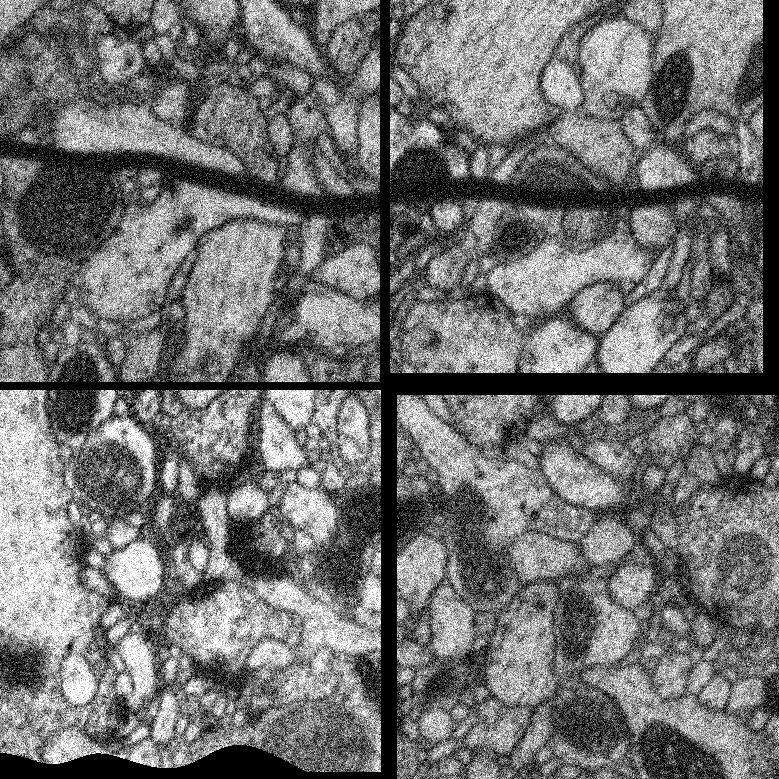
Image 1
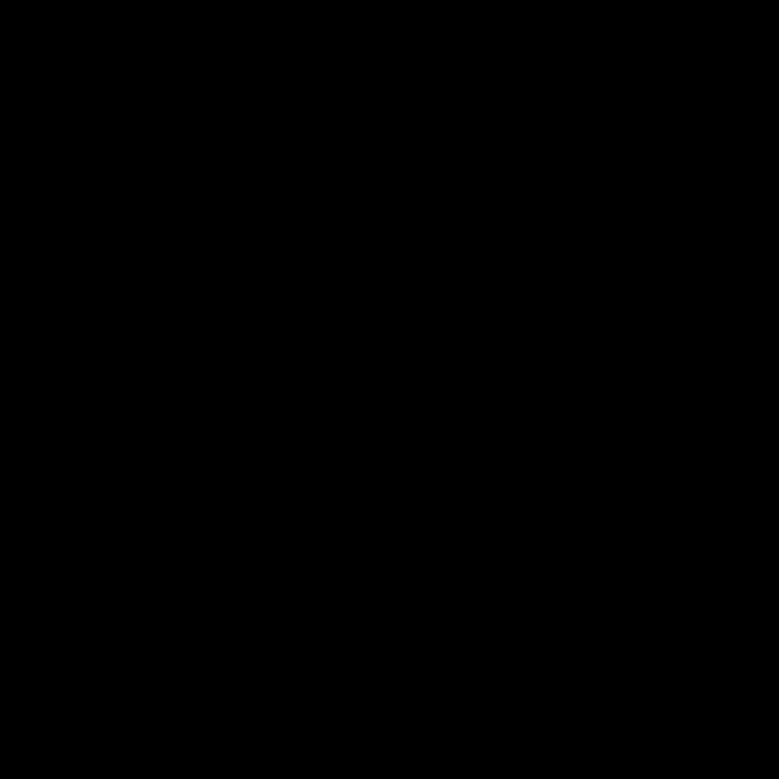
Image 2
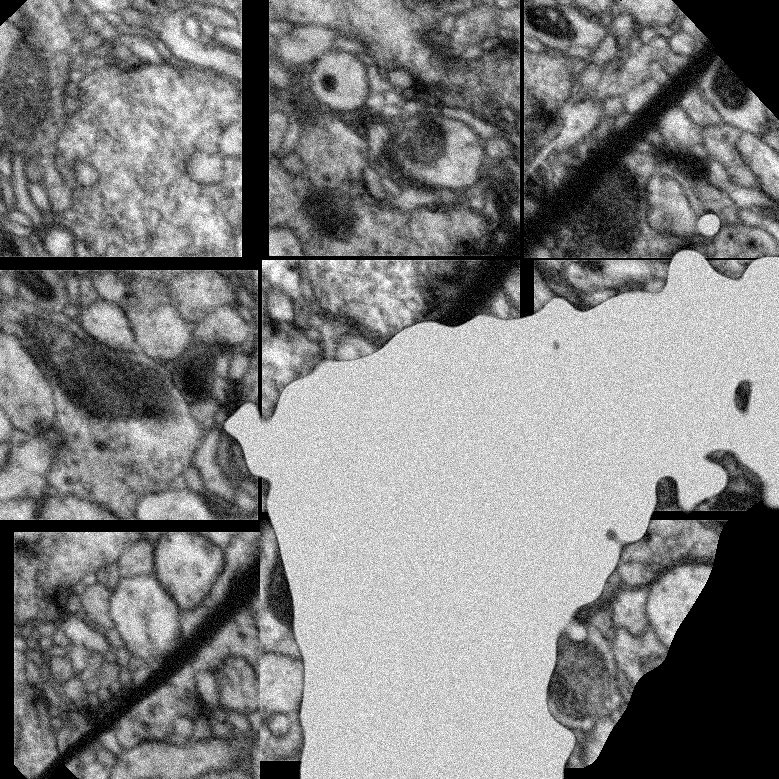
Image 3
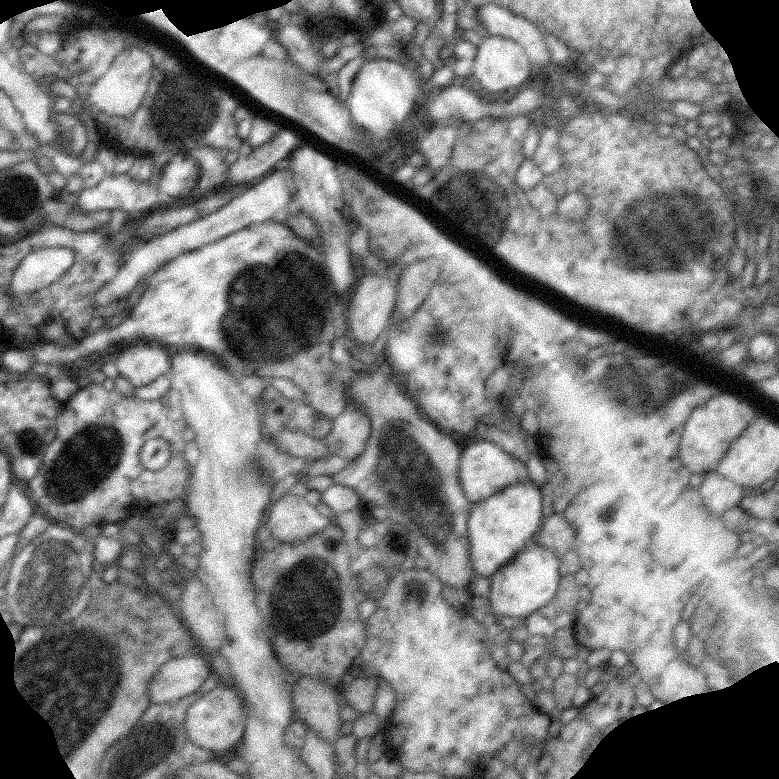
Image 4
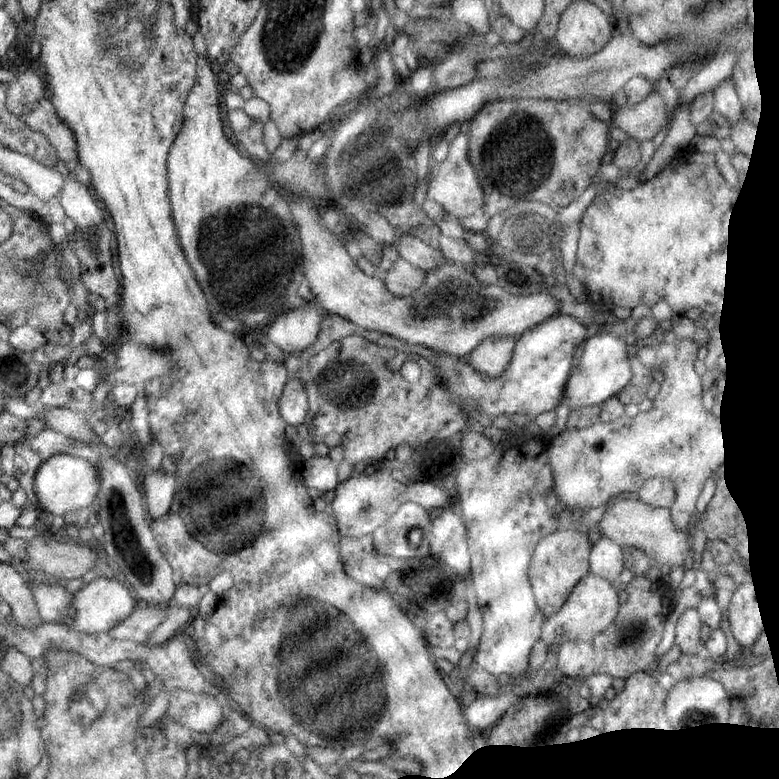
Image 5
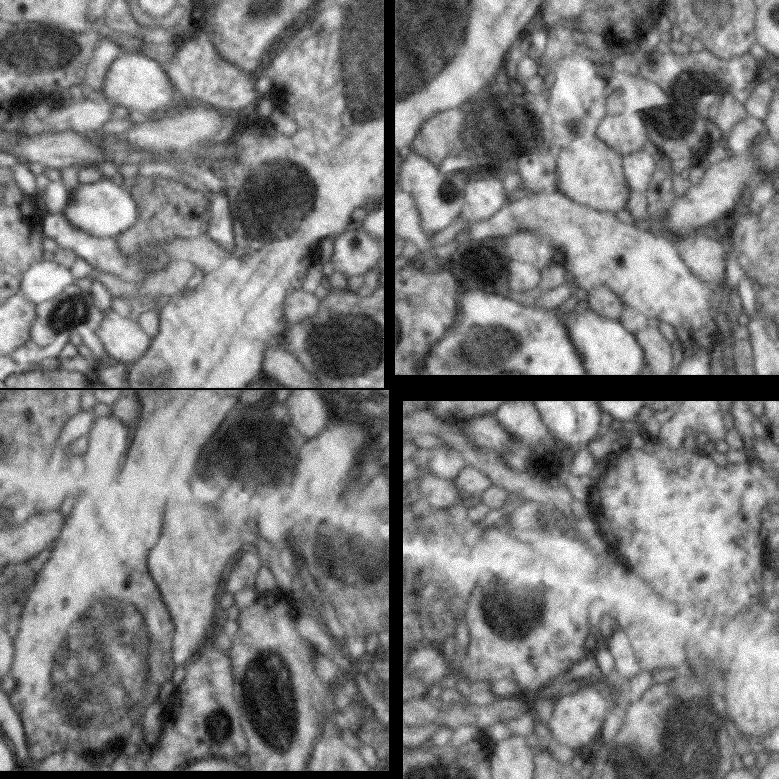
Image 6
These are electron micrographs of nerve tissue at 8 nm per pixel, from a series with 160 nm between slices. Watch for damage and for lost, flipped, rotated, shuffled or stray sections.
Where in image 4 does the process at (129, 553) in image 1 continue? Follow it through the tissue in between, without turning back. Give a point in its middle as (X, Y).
(500, 64)

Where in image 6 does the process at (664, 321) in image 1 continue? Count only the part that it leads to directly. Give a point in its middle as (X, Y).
(613, 359)

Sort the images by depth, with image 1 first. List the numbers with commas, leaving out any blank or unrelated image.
1, 3, 4, 5, 6

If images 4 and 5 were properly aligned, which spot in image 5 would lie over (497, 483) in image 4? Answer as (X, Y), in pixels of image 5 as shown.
(514, 375)

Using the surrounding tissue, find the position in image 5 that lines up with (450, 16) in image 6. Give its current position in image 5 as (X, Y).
(368, 692)

